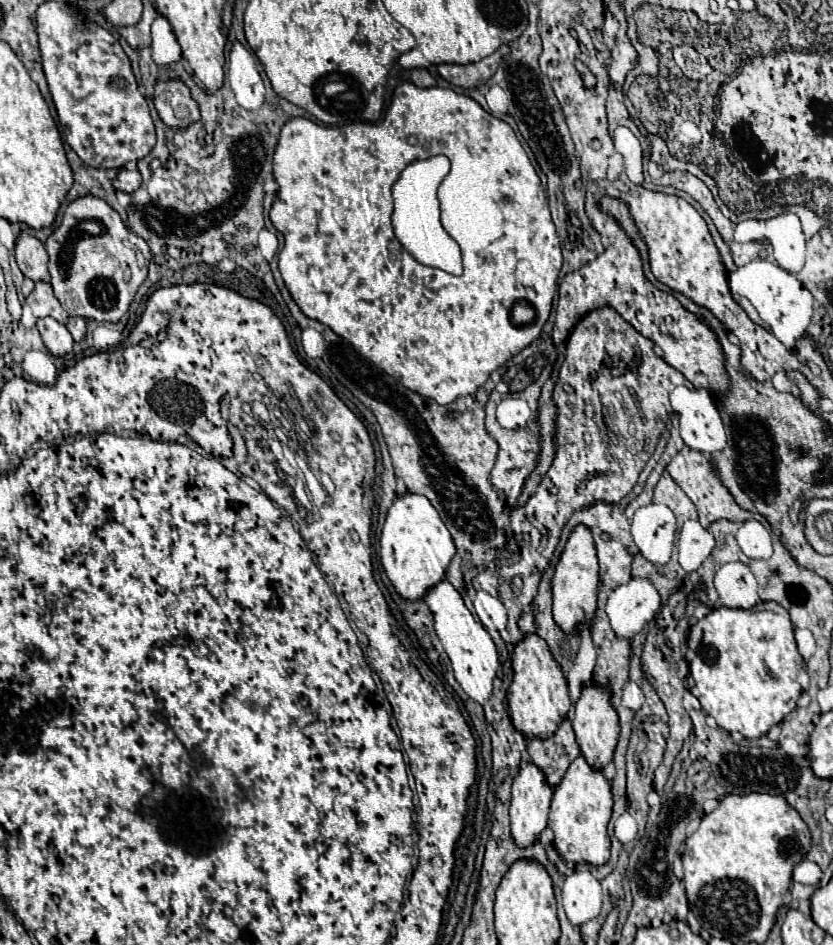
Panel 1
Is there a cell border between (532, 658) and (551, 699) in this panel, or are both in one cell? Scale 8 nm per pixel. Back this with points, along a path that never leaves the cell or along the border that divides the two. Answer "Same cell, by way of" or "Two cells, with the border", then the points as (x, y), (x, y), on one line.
Same cell, by way of (541, 680)

